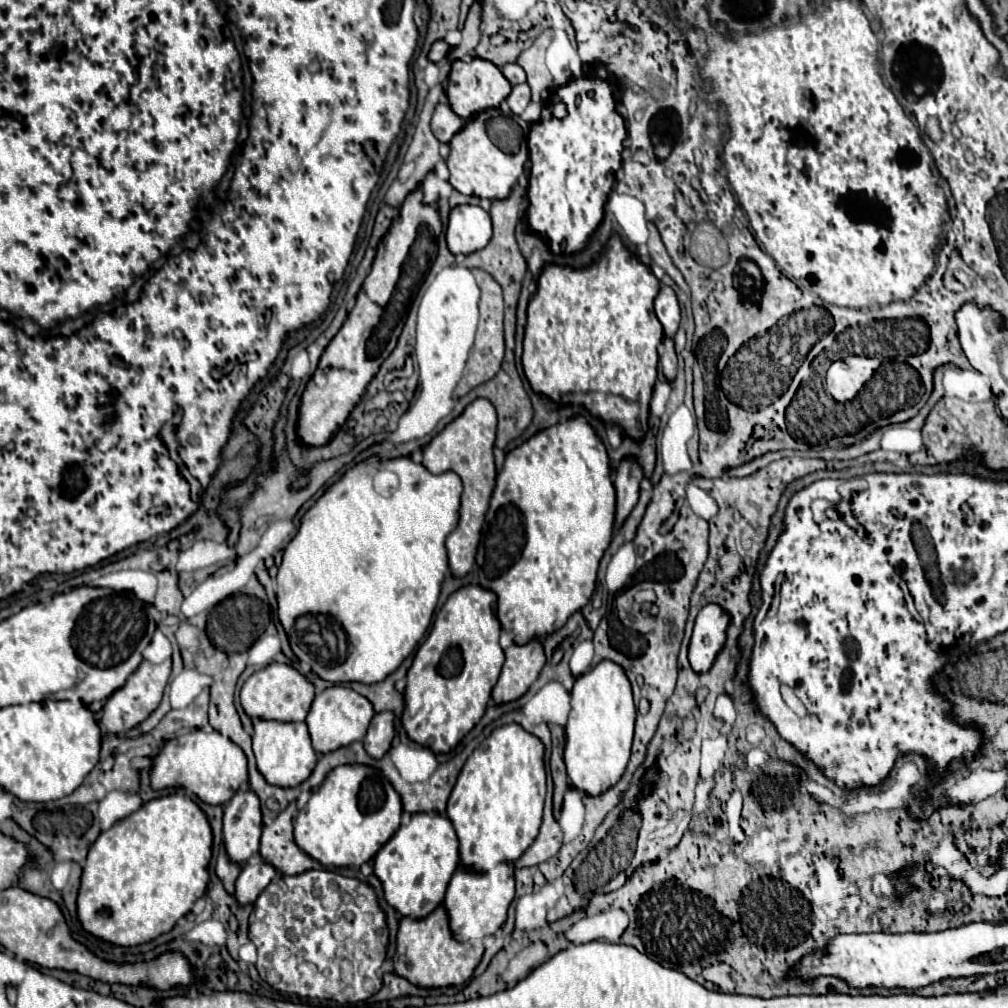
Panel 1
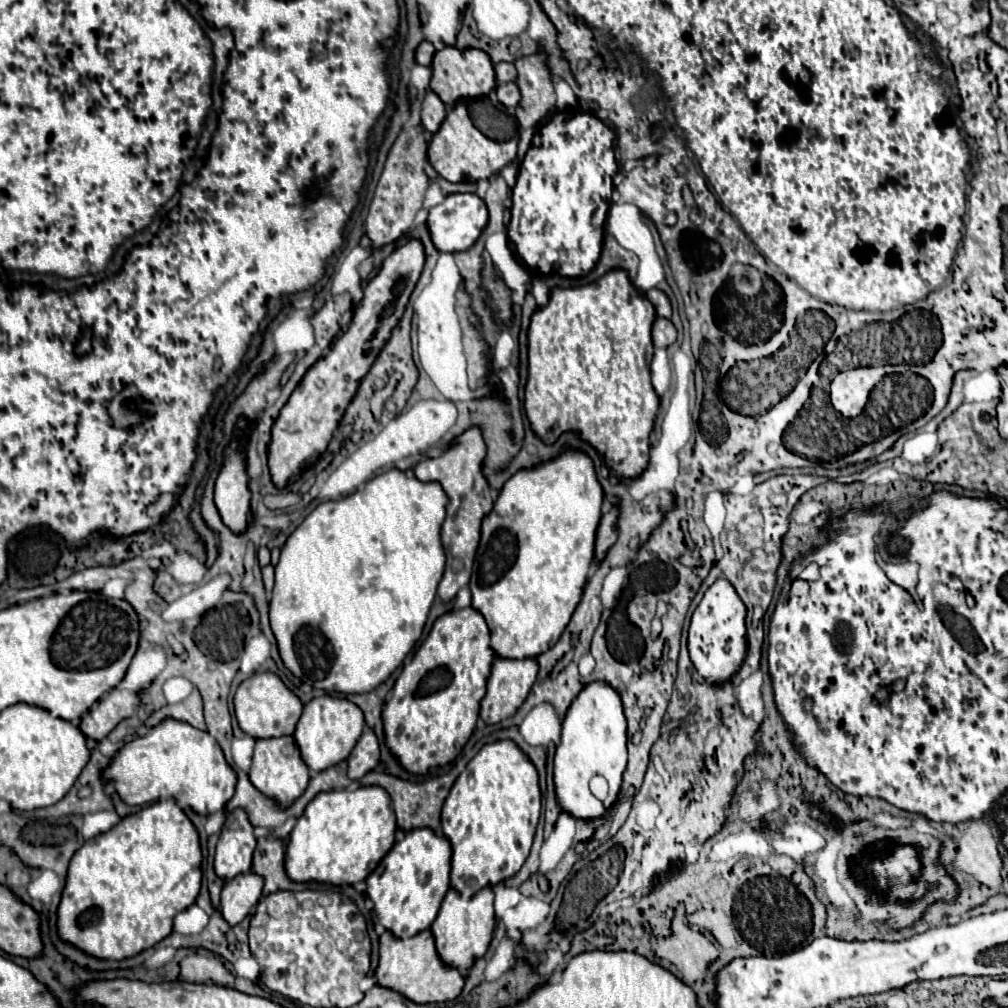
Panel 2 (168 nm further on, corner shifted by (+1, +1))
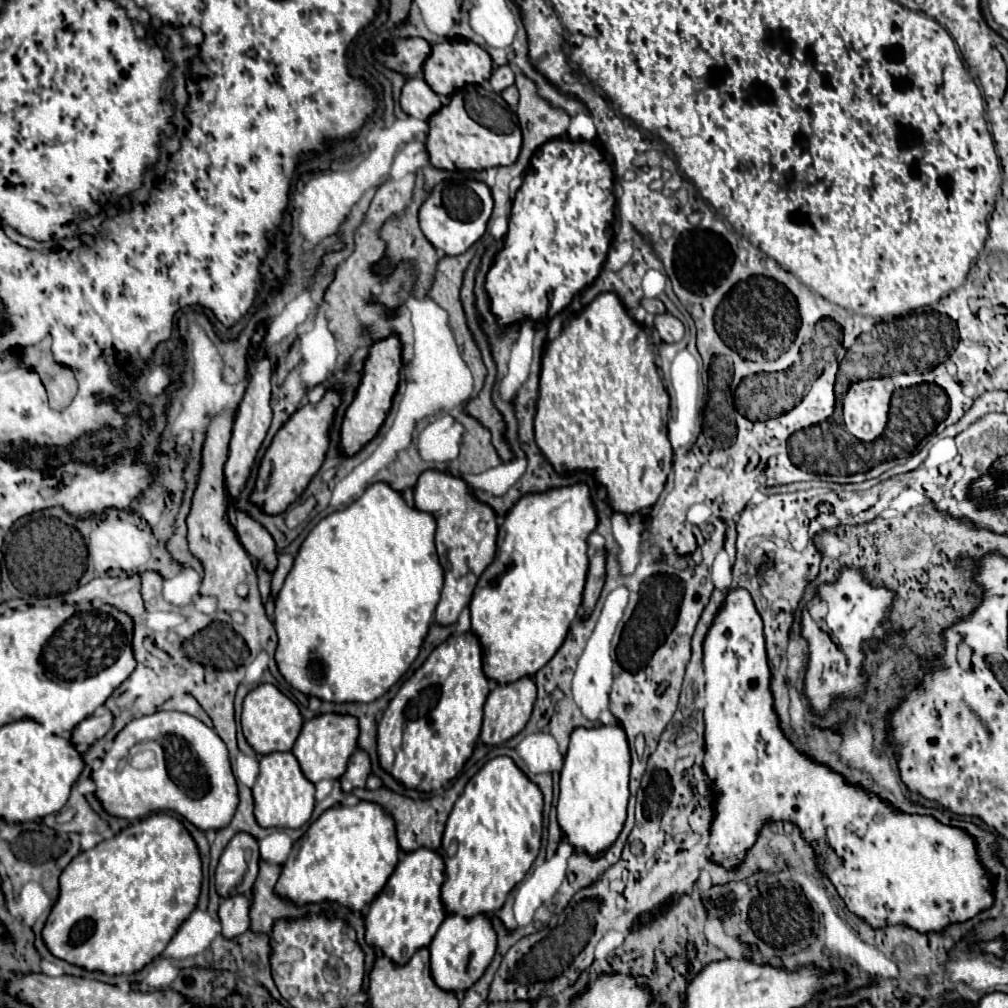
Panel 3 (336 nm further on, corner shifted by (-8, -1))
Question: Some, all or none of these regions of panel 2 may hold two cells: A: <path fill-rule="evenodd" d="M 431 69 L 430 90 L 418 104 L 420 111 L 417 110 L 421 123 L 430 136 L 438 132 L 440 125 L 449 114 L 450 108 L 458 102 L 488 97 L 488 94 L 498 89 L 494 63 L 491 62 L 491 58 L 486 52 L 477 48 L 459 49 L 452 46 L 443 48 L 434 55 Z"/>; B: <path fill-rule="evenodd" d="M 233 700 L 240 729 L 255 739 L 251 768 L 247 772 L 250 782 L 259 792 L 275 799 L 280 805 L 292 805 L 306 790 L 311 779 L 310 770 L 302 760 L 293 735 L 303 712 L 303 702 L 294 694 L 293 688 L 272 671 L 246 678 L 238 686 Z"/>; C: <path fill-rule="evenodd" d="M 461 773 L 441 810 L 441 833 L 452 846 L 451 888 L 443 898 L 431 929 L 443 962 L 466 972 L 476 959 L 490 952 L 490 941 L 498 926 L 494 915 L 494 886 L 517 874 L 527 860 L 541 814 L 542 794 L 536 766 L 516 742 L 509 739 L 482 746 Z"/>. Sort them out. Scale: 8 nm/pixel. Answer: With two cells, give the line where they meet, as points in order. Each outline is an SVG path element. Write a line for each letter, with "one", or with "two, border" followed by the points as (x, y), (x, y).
A: two, border (430, 88), (439, 98), (449, 108)
B: two, border (292, 735), (259, 737), (255, 739)
C: two, border (493, 887), (486, 885), (469, 896), (463, 895), (454, 887), (451, 888)

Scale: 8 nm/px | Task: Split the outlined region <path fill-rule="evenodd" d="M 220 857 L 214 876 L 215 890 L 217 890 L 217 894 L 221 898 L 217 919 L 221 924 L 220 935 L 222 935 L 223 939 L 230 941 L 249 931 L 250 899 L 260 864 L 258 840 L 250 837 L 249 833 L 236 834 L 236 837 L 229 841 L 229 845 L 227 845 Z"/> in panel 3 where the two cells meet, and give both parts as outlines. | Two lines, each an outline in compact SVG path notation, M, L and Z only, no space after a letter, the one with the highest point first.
M249 833L236 834L220 856L215 870L215 890L221 899L252 895L260 864L258 840Z
M241 894L220 900L217 919L221 924L220 935L223 939L234 940L249 931L250 899L250 895Z

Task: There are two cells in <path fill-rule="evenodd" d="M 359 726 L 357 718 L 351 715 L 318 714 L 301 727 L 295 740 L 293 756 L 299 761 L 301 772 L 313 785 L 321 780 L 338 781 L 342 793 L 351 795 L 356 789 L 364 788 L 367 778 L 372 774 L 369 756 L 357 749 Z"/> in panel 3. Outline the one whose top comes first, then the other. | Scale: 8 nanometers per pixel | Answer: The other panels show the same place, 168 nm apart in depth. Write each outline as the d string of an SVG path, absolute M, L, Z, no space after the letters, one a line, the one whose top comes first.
M318 714L301 727L299 737L295 740L293 756L299 761L301 772L313 785L321 780L338 781L348 766L348 760L357 749L359 726L357 718L351 715Z
M356 749L348 760L345 772L338 778L342 793L351 795L356 789L364 788L367 778L372 774L369 756L364 750Z

